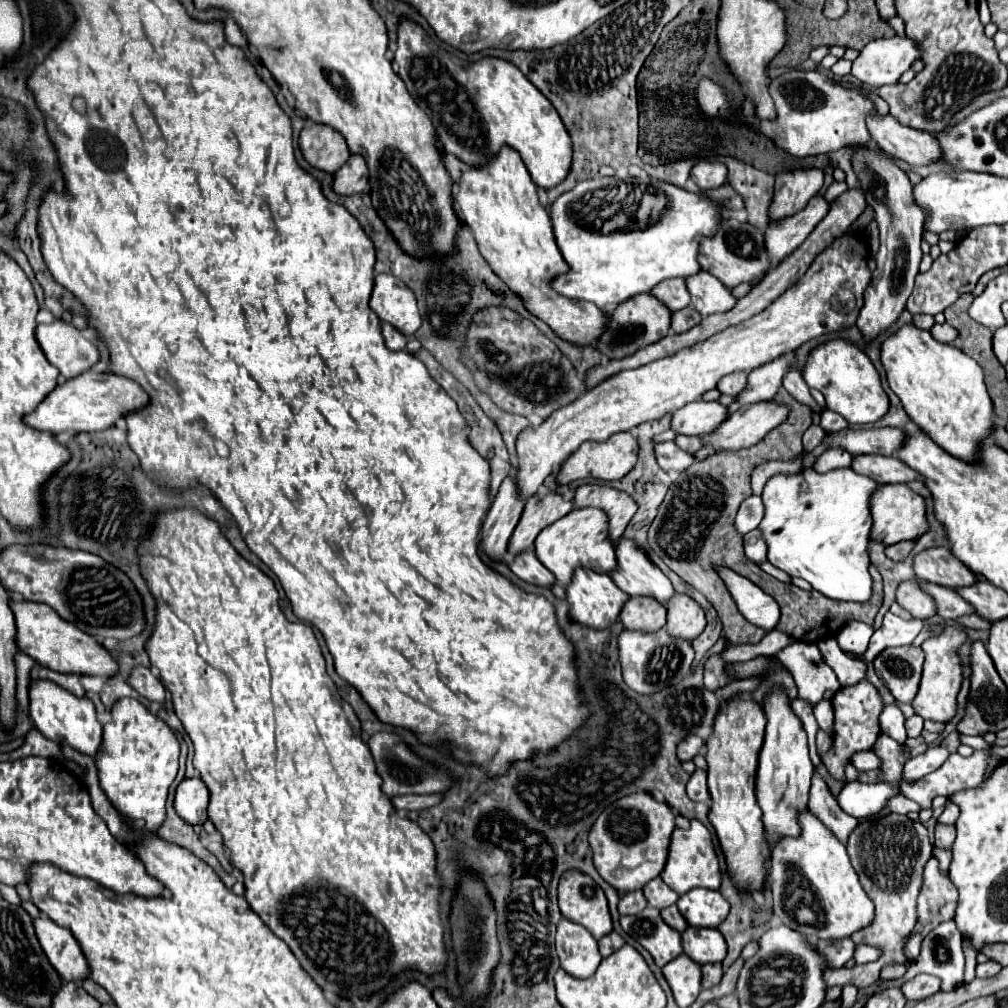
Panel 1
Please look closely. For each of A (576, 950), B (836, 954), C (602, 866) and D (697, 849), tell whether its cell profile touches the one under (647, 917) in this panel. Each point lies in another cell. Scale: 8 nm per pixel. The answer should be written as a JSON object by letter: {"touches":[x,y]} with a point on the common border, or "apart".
{"A":"apart","B":"apart","C":"apart","D":"apart"}

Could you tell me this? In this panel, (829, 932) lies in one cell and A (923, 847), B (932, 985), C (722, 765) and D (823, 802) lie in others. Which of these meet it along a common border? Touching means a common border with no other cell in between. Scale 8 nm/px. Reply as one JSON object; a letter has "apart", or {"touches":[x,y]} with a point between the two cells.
{"A":{"touches":[864,890]},"B":"apart","C":{"touches":[768,870]},"D":{"touches":[826,826]}}

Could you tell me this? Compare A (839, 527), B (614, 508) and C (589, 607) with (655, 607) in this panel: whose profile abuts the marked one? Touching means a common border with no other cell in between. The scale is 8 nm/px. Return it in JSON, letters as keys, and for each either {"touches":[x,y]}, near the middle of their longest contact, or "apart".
{"A":"apart","B":"apart","C":{"touches":[622,607]}}

